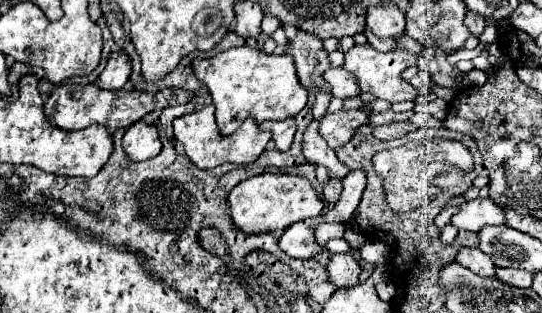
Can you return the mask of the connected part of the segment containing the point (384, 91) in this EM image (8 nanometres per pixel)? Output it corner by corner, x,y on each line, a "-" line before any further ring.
408,35
396,37
396,49
392,49
390,53
376,53
376,49
372,49
370,43
364,45
354,45
346,55
344,55
344,67
354,73
358,87
362,93
372,93
376,99
384,99
388,103
400,103
400,101
414,101
418,97
418,93
414,91
414,87
406,81
400,79
400,73
412,65
418,63
422,53
422,47

